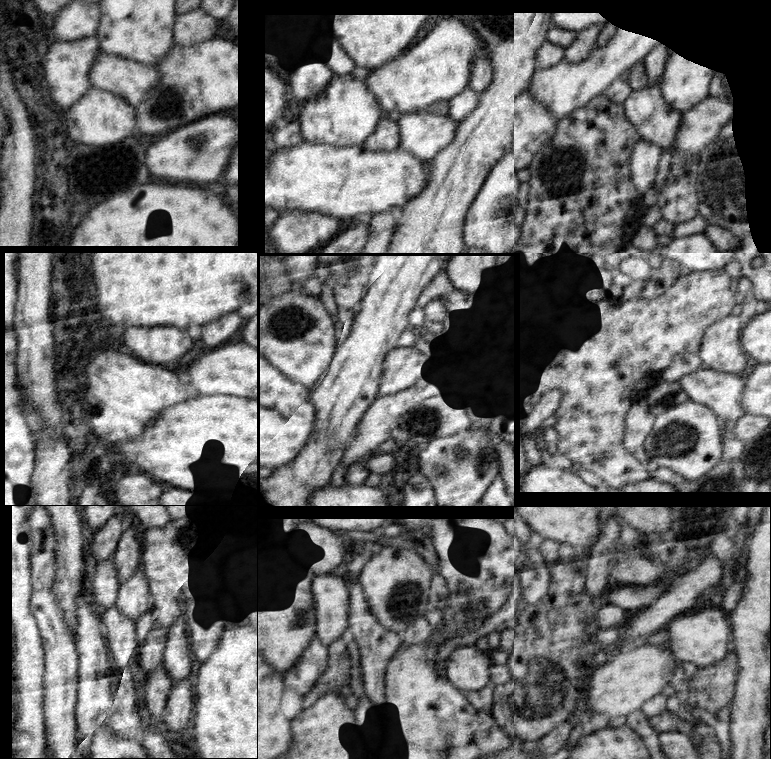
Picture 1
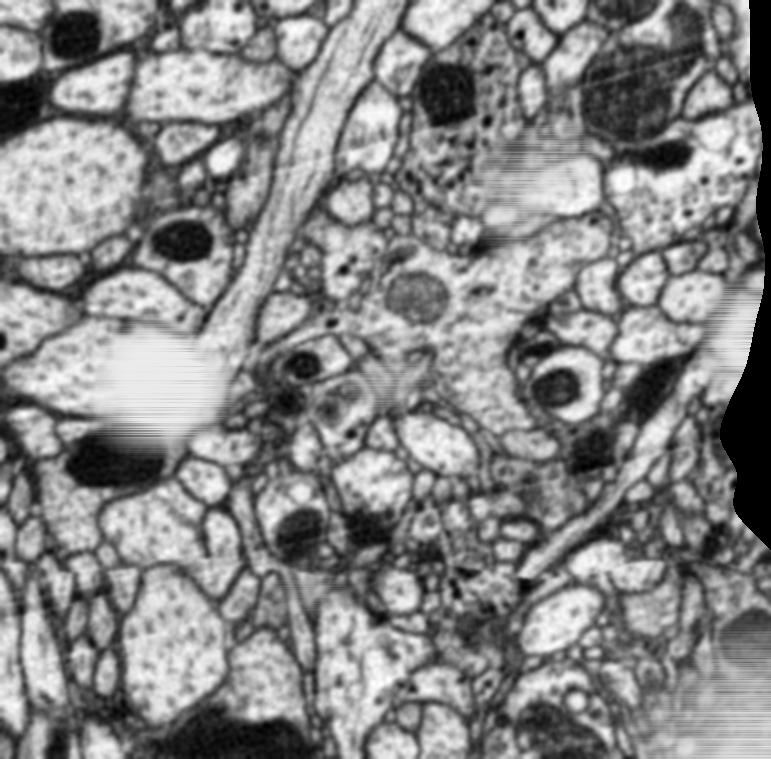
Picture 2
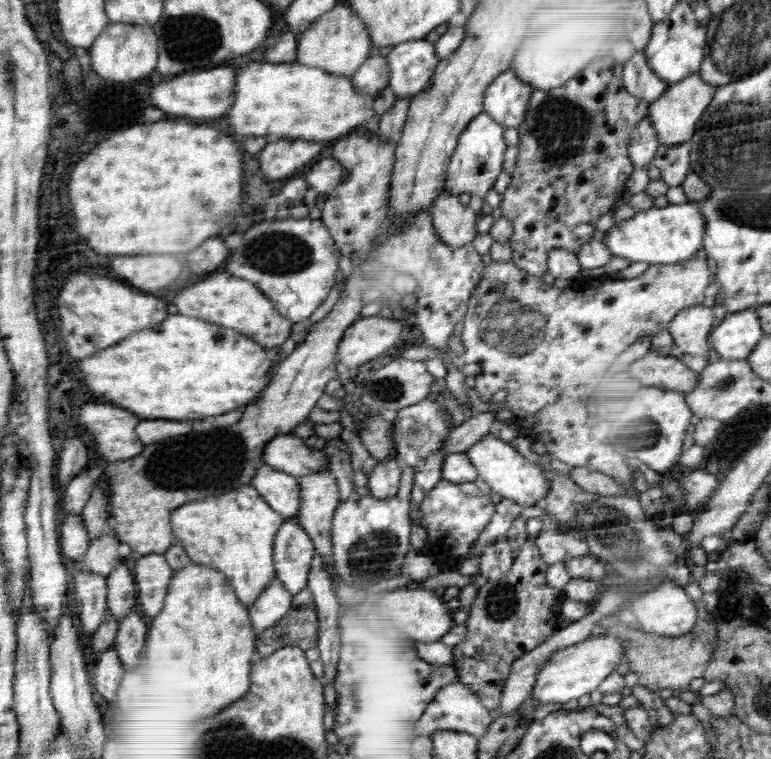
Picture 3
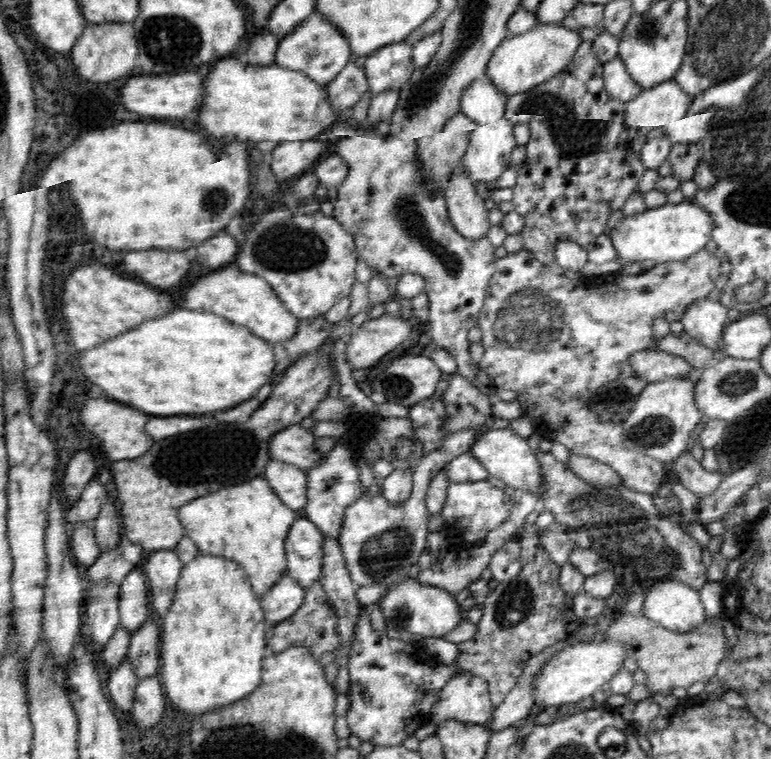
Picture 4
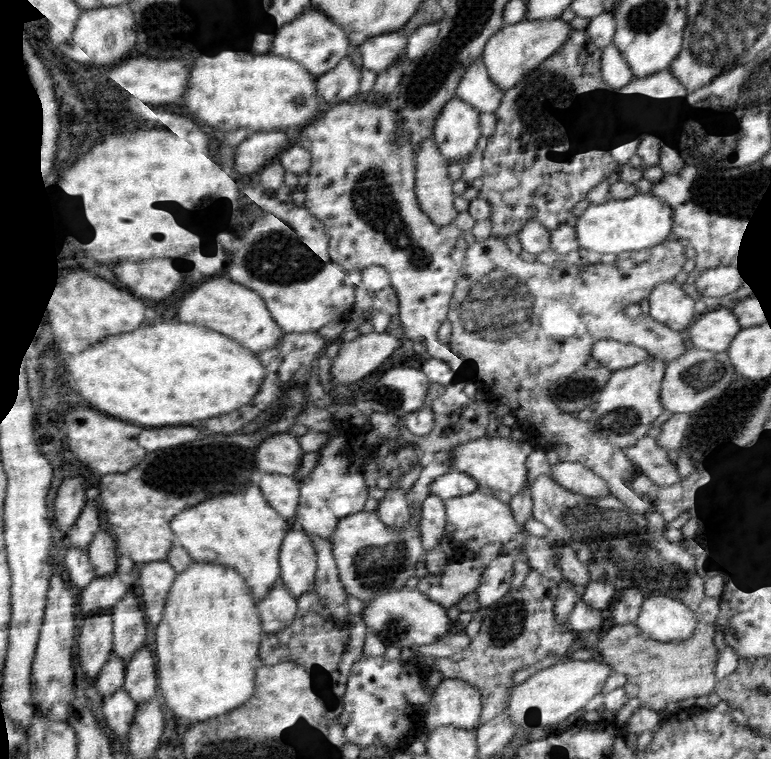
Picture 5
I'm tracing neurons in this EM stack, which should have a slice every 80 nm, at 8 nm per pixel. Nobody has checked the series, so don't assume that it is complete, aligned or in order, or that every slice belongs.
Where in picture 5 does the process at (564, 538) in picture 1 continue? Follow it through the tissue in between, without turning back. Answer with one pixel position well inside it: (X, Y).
(498, 463)

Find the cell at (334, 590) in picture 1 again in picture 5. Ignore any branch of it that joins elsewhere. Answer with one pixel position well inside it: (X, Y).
(298, 557)

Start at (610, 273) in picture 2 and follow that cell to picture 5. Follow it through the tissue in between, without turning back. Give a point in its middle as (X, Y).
(669, 303)

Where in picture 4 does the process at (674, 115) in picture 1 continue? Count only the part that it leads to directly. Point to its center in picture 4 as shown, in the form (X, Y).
(619, 85)

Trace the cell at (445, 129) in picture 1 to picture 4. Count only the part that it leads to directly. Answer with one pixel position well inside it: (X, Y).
(389, 67)

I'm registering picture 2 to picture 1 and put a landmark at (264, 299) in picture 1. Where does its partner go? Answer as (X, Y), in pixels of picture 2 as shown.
(161, 220)

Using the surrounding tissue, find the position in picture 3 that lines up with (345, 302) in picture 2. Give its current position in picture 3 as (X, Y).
(441, 330)

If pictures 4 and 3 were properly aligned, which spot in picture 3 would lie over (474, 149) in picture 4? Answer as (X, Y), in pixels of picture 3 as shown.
(458, 151)

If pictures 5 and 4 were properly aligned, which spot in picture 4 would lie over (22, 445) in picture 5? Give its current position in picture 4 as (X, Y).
(25, 432)

